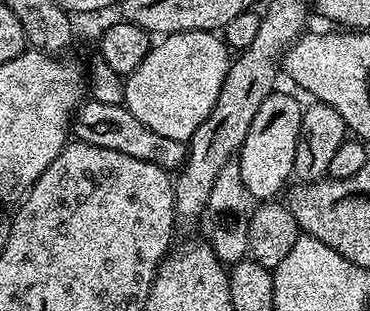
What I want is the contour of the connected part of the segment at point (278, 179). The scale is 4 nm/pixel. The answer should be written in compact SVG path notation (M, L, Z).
M274 91L267 95L267 99L263 99L255 119L251 119L247 139L243 139L236 160L243 175L245 189L254 202L264 203L276 198L278 196L276 193L290 184L295 163L295 147L299 143L302 108L302 102L297 102L291 94Z

